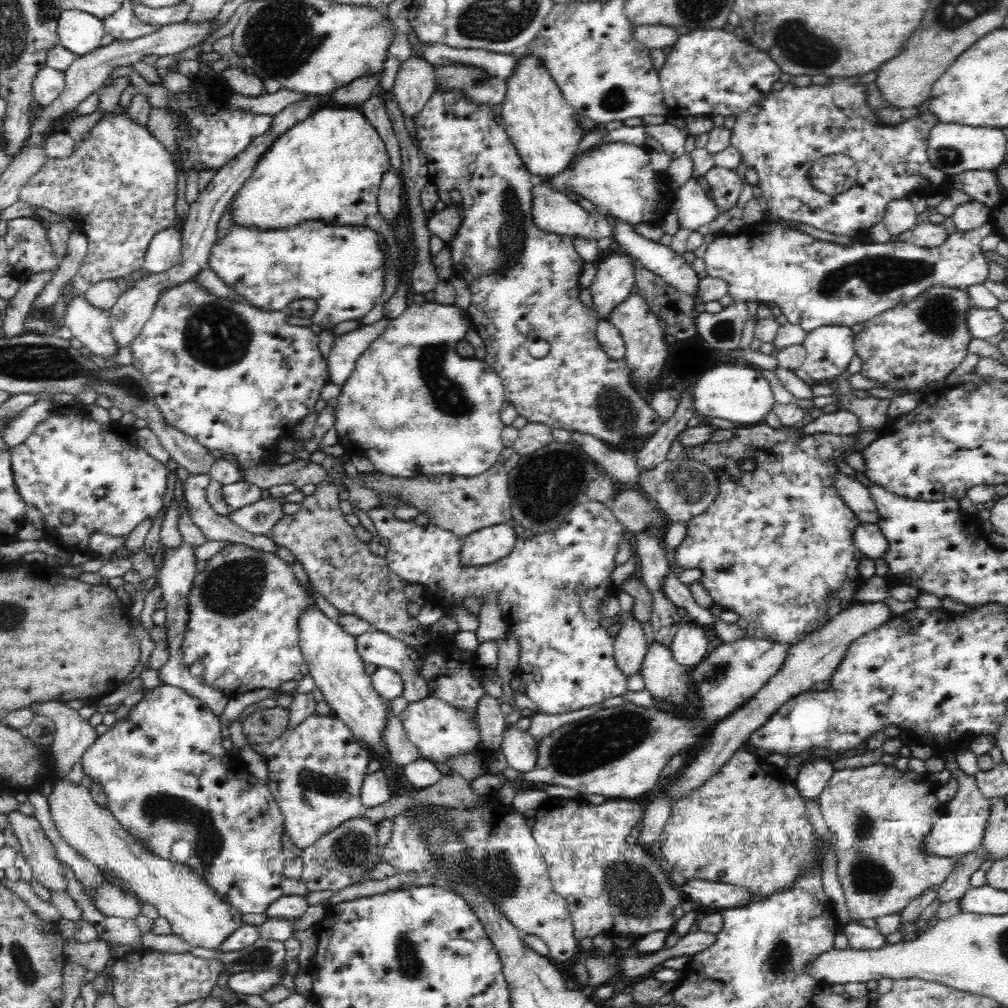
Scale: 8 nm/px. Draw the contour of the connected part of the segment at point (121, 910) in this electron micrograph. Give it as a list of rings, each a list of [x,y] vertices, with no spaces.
[[[104,881],[99,886],[93,905],[103,914],[109,917],[134,919],[141,914],[141,903],[132,893],[122,891],[121,886],[113,886]]]

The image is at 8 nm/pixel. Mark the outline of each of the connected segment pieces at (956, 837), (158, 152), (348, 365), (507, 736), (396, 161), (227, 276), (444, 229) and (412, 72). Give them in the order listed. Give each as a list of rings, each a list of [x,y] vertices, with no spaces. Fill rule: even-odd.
[[[954,750],[944,751],[946,756],[945,766],[956,778],[959,784],[956,795],[945,805],[939,820],[925,838],[926,854],[934,856],[958,856],[968,854],[981,848],[985,837],[987,820],[992,814],[993,804],[991,799],[986,798],[976,786],[974,775],[968,776],[958,768],[954,759]]]
[[[106,113],[92,126],[90,134],[74,142],[74,152],[66,158],[48,157],[42,168],[21,189],[20,201],[46,208],[71,218],[85,232],[87,253],[71,278],[73,294],[85,292],[104,279],[117,279],[143,268],[148,244],[156,232],[174,225],[176,209],[176,168],[170,153],[146,125],[138,125],[127,113]]]
[[[392,318],[382,319],[364,327],[358,327],[348,334],[336,337],[331,344],[329,357],[326,361],[328,384],[335,384],[339,388],[352,374],[357,360],[362,353],[392,324]]]
[[[504,724],[499,749],[504,754],[508,767],[518,772],[530,772],[536,764],[536,739],[528,730],[523,731],[514,724]]]
[[[375,90],[372,98],[360,106],[360,111],[366,120],[368,120],[368,123],[377,131],[378,137],[382,139],[382,143],[386,147],[386,153],[388,153],[390,170],[394,170],[400,174],[402,163],[399,140],[396,138],[386,110],[382,107],[384,103],[377,96],[378,94],[379,92]]]
[[[306,221],[281,231],[234,225],[223,240],[215,241],[208,263],[253,307],[280,311],[290,325],[316,324],[324,331],[346,320],[361,321],[384,290],[380,234],[360,225],[339,227]]]
[[[453,190],[450,192],[450,204],[440,211],[435,211],[427,221],[428,231],[444,242],[444,246],[454,240],[463,219],[462,195]]]
[[[417,53],[402,64],[398,76],[396,76],[395,84],[393,85],[393,96],[398,103],[399,110],[403,113],[403,117],[416,122],[418,114],[421,114],[424,105],[435,93],[435,77],[434,68],[425,60],[418,56]]]

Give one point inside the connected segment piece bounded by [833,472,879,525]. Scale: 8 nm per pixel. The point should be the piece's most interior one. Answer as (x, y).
(857, 497)

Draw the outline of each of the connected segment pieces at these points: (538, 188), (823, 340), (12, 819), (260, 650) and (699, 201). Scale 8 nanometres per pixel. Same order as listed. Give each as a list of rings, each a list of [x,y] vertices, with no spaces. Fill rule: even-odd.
[[[536,182],[533,188],[532,198],[532,221],[534,226],[547,233],[566,236],[583,236],[588,240],[600,240],[600,238],[608,238],[613,236],[613,224],[606,218],[598,215],[598,213],[588,213],[580,207],[578,202],[572,202],[567,194],[562,194],[548,188],[548,184],[544,182]]]
[[[819,327],[807,334],[802,346],[806,354],[800,370],[806,372],[810,380],[834,380],[846,371],[855,354],[853,340],[855,336],[848,327]]]
[[[20,810],[7,814],[10,828],[21,844],[21,851],[28,864],[32,866],[33,878],[49,890],[66,890],[66,879],[60,873],[59,860],[54,847],[44,835],[40,823]]]
[[[230,543],[229,546],[224,546],[222,550],[216,552],[214,557],[211,557],[207,561],[205,570],[196,576],[192,585],[192,592],[190,592],[190,618],[186,625],[185,639],[183,642],[184,668],[189,669],[195,662],[200,661],[205,666],[203,672],[206,685],[212,688],[219,688],[229,698],[237,697],[238,695],[258,688],[278,689],[283,682],[293,680],[295,674],[299,672],[300,666],[305,664],[303,652],[299,645],[298,621],[304,612],[318,610],[315,598],[307,589],[313,589],[313,587],[310,584],[300,584],[292,570],[292,566],[280,559],[279,556],[250,548],[246,544]]]
[[[691,178],[678,192],[672,193],[672,207],[676,209],[679,229],[696,232],[704,224],[710,224],[718,215],[716,205],[700,188],[695,178]]]

